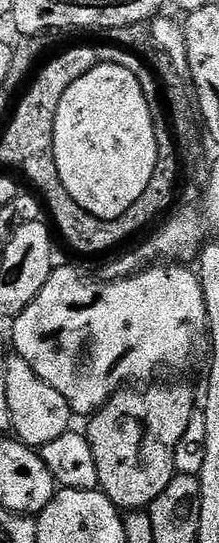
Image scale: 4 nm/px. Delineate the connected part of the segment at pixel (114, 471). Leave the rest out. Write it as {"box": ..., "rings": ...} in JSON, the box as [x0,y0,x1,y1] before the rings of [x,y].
{"box":[85,382,197,510],"rings":[[[155,382],[144,392],[123,386],[86,421],[85,435],[93,446],[99,488],[120,510],[147,510],[177,475],[177,442],[197,410],[197,396],[187,384]]]}

